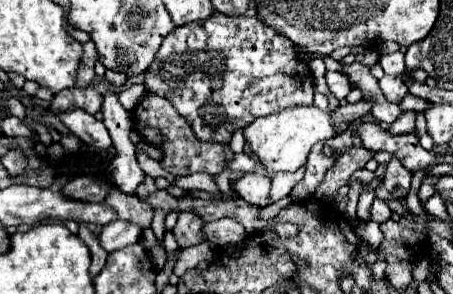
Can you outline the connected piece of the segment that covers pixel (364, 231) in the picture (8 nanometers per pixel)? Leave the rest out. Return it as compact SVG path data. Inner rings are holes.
M376 222L360 224L358 236L360 236L366 244L370 244L370 246L374 246L374 248L378 248L378 246L382 244L382 230L380 230L380 224L376 224Z

